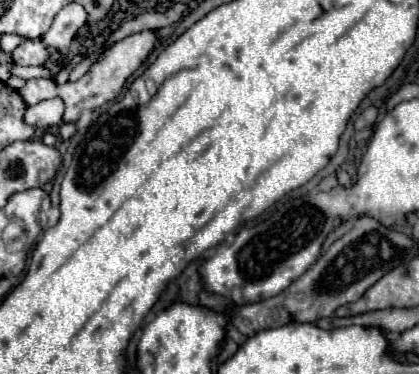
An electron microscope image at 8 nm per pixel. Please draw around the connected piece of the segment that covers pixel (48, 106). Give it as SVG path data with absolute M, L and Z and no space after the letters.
M51 98L43 100L35 106L29 106L25 110L23 120L35 128L51 128L59 126L63 122L63 100L61 98Z

